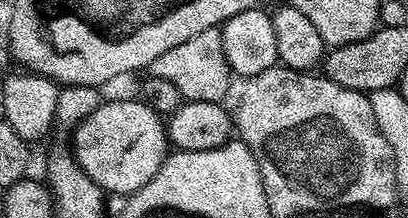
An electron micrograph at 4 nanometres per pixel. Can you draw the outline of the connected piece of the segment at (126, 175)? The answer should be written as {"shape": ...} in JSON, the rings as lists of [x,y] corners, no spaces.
{"shape":[[[139,98],[112,100],[109,104],[108,101],[101,102],[98,110],[94,110],[94,114],[90,114],[82,123],[75,125],[71,132],[72,155],[76,157],[84,173],[108,194],[112,192],[131,194],[137,192],[142,186],[146,186],[146,182],[150,182],[150,178],[158,174],[165,156],[170,152],[165,121],[159,112],[150,110],[150,106],[146,106]]]}

